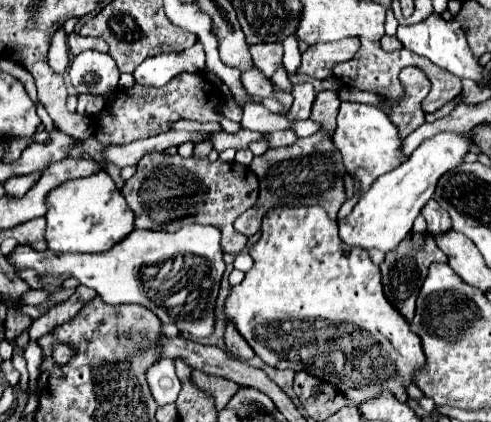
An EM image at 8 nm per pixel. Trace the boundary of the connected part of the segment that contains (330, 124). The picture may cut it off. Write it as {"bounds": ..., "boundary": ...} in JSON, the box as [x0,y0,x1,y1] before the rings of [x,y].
{"bounds":[311,90,339,130],"boundary":[[[323,90],[317,94],[317,100],[313,104],[313,112],[311,112],[311,120],[321,122],[323,130],[335,130],[335,116],[339,112],[339,96],[333,90]]]}

